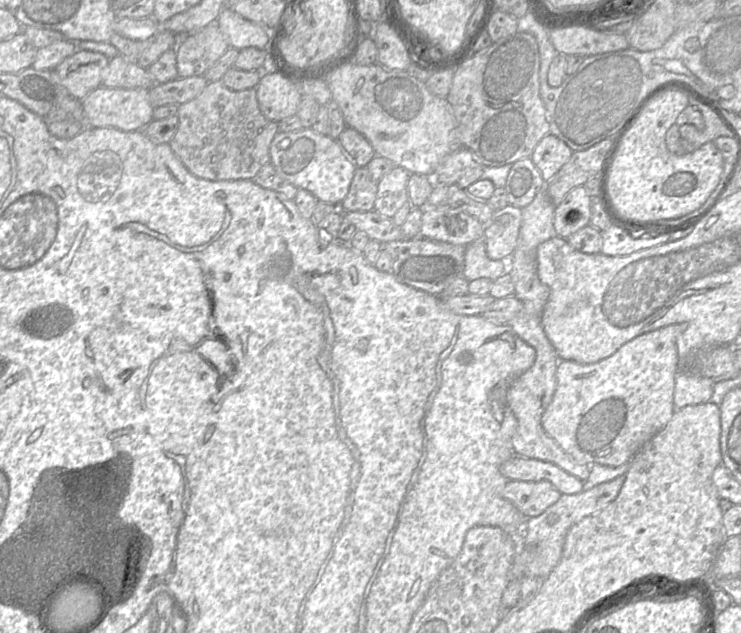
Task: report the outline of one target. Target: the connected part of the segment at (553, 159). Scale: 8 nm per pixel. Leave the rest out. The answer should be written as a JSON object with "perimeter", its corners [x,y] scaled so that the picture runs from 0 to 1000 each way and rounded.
{"perimeter":[[[741,210],[722,232],[717,251],[735,286],[741,286],[767,256],[773,237],[757,220]]]}

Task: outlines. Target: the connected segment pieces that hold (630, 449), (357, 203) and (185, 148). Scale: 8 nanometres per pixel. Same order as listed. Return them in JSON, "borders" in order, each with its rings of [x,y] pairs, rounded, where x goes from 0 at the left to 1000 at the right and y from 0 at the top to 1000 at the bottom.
{"borders":[[[[916,510],[869,526],[839,545],[825,562],[800,575],[756,569],[749,621],[730,660],[734,681],[781,731],[833,738],[852,730],[866,706],[900,671],[912,649],[910,611],[918,567],[912,537],[926,518],[926,510]]],[[[494,262],[479,269],[471,302],[456,325],[463,335],[502,333],[509,310],[510,286],[506,286]]],[[[300,128],[281,131],[259,158],[240,167],[240,204],[228,231],[255,272],[279,284],[340,284],[364,256],[364,229],[377,209],[375,194],[359,186],[350,172],[345,141],[314,144]]]]}

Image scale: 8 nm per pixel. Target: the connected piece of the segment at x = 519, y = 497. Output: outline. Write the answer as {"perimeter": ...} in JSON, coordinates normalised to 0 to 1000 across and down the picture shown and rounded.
{"perimeter":[[[686,758],[679,785],[709,817],[723,817],[753,791],[758,779],[740,760]]]}

